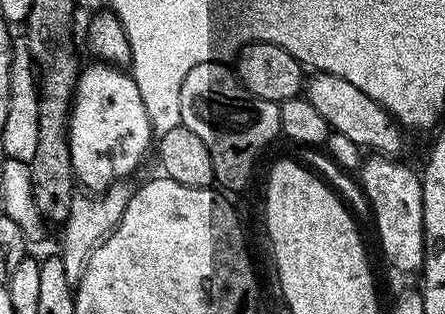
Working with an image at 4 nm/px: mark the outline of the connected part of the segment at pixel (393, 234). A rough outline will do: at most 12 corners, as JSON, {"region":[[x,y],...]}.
{"region":[[372,154],[358,169],[380,248],[400,272],[424,266],[421,177]]}

